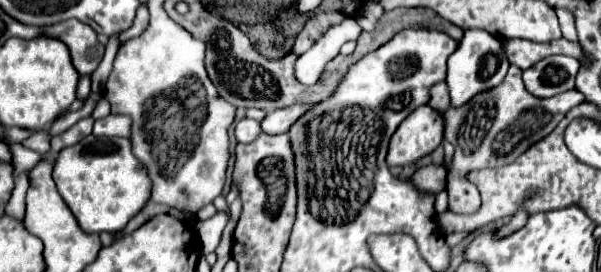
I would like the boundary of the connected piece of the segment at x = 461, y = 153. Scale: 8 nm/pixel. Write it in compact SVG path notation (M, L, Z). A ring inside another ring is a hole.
M509 68L505 80L501 86L483 92L481 96L475 96L465 108L449 108L445 82L435 84L429 90L429 102L435 112L441 114L445 122L445 140L449 140L455 146L455 154L451 164L447 166L447 194L449 194L449 210L457 212L457 204L451 204L461 196L465 200L467 196L467 174L471 170L481 168L501 168L505 164L511 164L517 160L531 144L539 142L547 134L555 130L555 126L565 118L565 114L579 106L585 100L585 96L579 90L569 90L563 94L557 94L553 98L535 98L525 92L525 84L521 80L519 68Z

